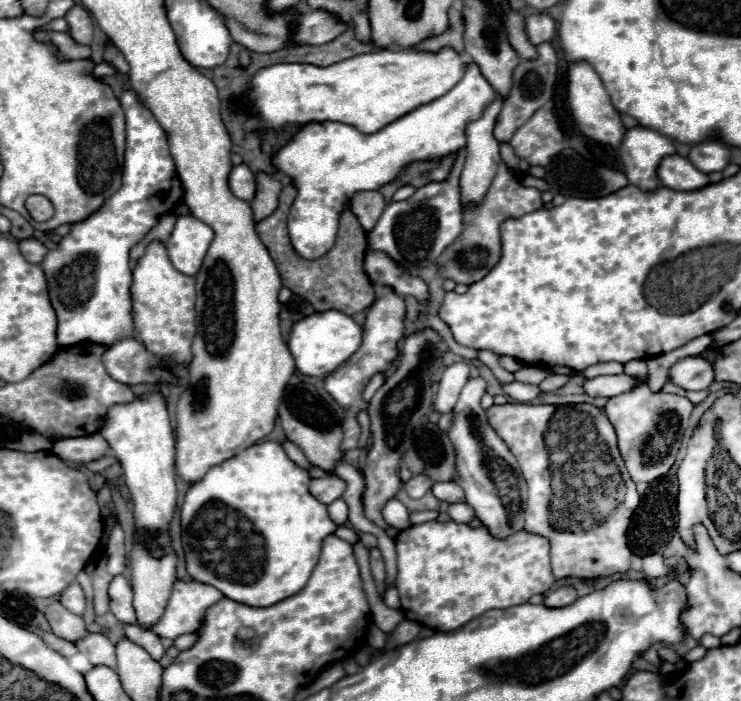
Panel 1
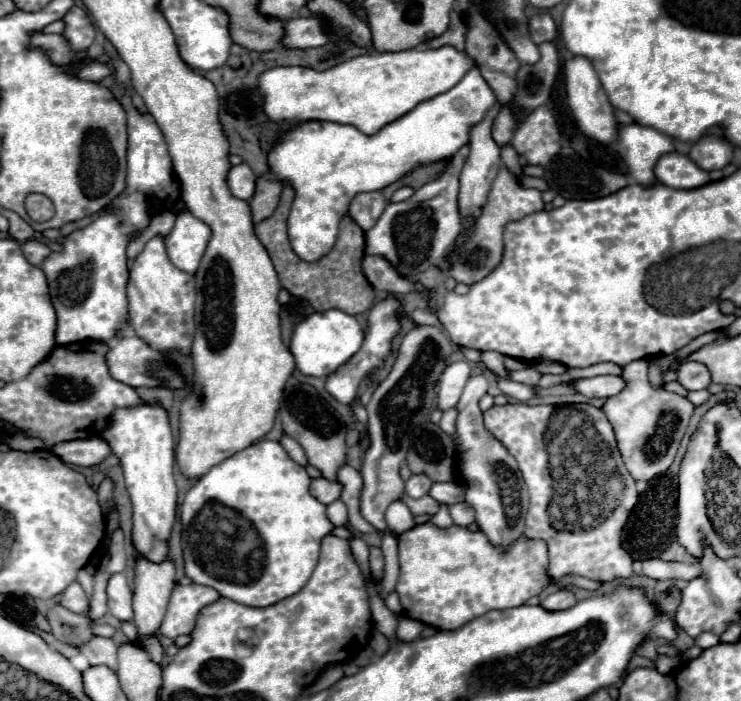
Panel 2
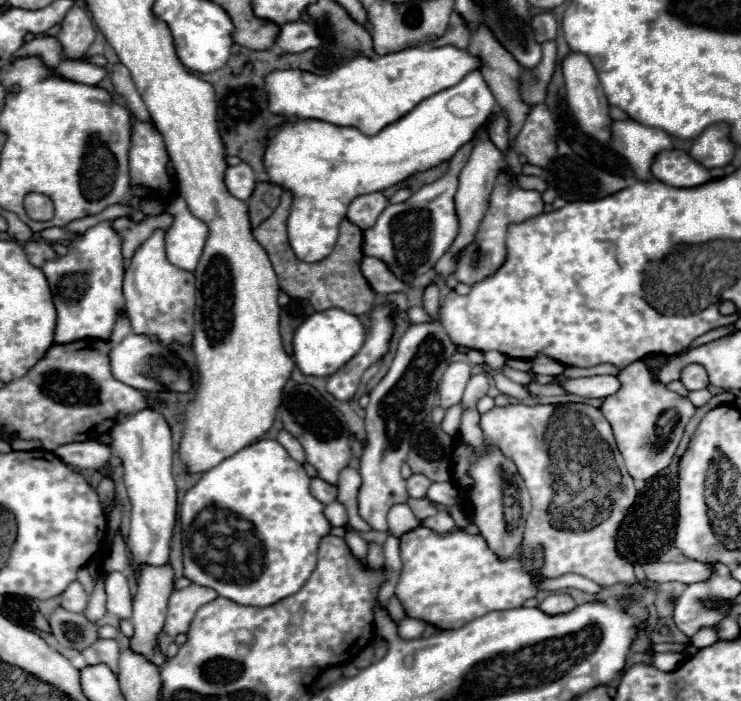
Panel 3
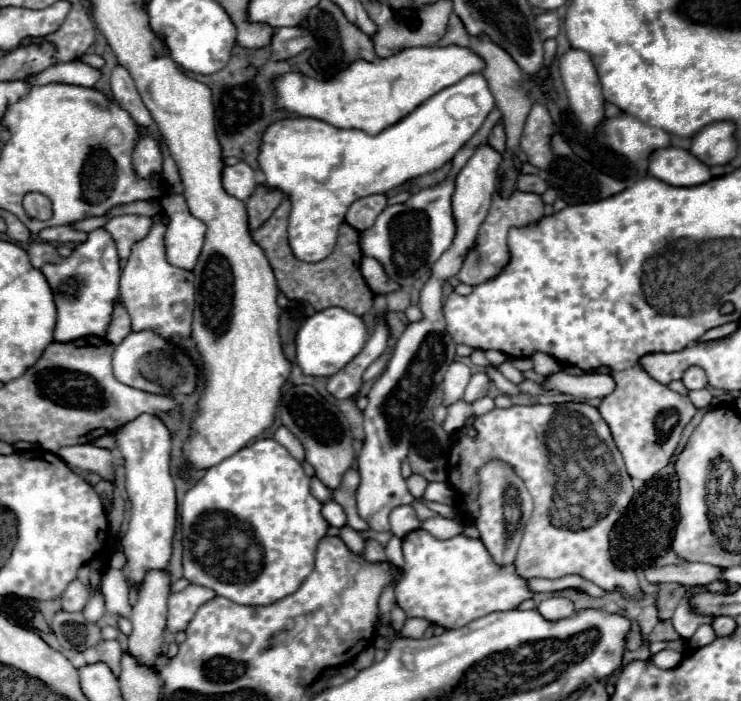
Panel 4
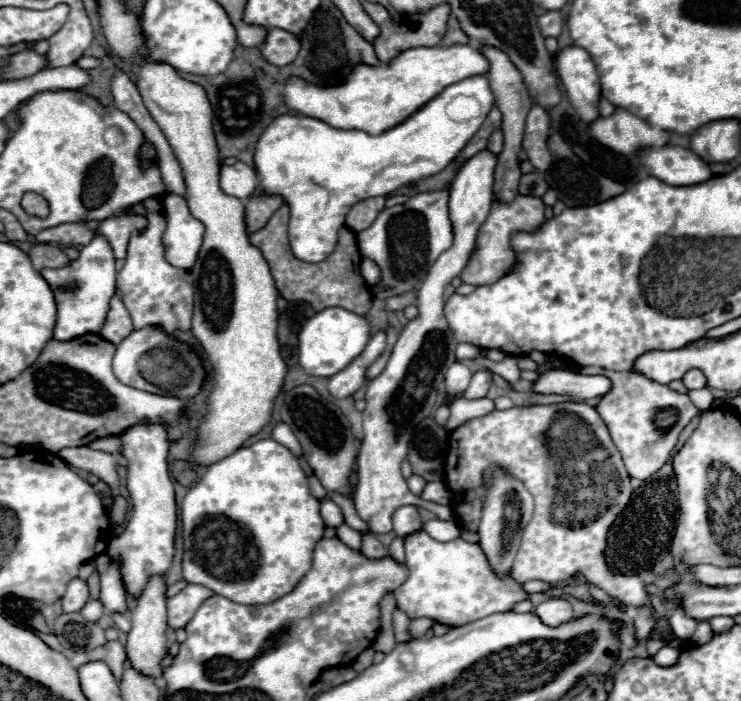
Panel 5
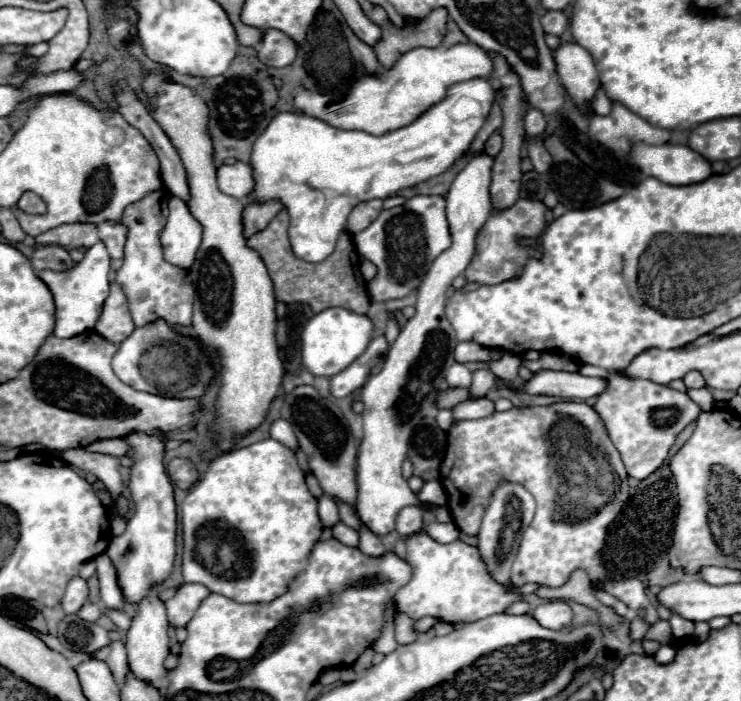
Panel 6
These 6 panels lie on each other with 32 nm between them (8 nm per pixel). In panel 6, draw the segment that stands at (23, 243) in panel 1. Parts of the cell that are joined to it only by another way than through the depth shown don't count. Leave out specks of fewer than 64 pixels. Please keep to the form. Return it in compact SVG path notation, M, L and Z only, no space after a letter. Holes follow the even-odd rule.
M36 246L32 254L32 266L36 268L50 268L50 270L66 270L72 268L76 262L70 258L68 250L62 246Z

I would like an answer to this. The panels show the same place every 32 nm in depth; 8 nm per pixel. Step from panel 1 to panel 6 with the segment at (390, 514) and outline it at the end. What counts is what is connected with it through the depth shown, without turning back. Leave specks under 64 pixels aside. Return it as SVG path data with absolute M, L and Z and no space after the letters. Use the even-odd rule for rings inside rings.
M406 506L398 512L396 516L396 532L400 536L410 536L416 534L424 528L424 520L422 520L422 508L420 506Z

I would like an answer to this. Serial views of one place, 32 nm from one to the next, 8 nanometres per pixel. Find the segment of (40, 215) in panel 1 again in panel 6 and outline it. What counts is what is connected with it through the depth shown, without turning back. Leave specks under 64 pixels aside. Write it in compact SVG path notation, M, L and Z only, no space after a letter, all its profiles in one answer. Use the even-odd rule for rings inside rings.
M26 192L20 202L18 202L18 208L28 212L28 214L44 214L46 212L46 204L44 200L40 200L40 196L32 194L32 192Z

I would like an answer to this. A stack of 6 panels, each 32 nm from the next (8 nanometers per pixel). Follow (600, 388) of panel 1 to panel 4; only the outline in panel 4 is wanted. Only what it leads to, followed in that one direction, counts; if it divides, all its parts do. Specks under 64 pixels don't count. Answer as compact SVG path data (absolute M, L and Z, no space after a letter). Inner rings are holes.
M556 372L546 378L544 386L556 388L562 394L570 394L576 398L604 398L614 392L616 382L612 376L604 376L604 374L570 376L566 372Z

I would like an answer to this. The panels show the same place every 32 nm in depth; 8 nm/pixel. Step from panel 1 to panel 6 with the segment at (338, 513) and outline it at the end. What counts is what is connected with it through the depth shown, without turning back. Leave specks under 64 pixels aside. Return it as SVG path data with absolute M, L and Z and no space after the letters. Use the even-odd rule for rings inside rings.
M330 496L318 498L318 514L320 514L320 520L322 520L322 526L324 526L324 528L336 526L336 524L340 522L338 506L336 506L336 502L334 502Z

